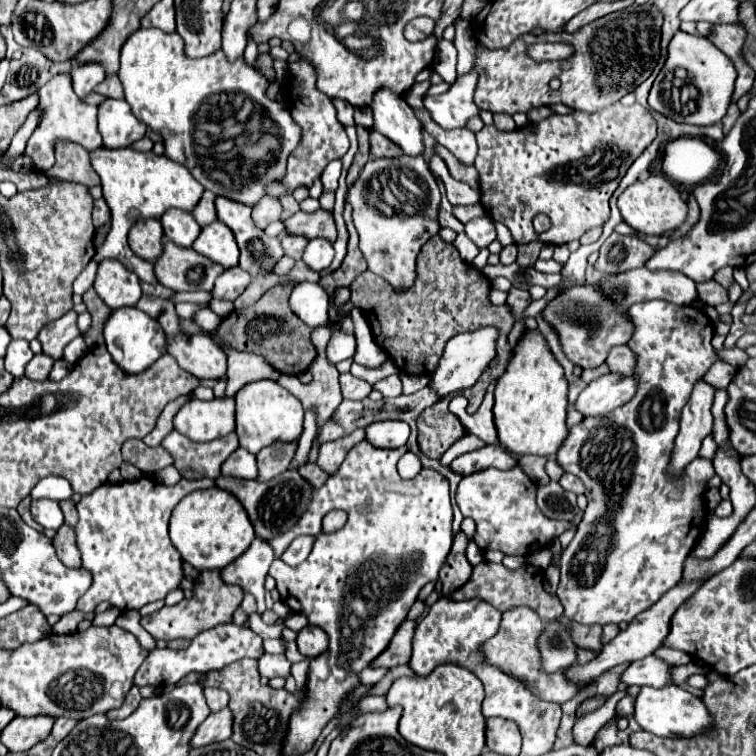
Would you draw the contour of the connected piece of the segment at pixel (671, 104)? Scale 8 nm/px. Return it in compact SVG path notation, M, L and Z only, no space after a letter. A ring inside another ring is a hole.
M679 30L669 44L667 62L651 88L649 106L683 124L711 126L721 122L721 118L727 114L735 90L735 78L737 72L731 58L725 56L711 40ZM679 70L683 70L683 74Z

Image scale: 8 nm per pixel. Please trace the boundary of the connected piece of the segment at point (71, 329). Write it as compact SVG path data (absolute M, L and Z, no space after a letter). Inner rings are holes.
M67 312L59 320L53 320L41 328L37 338L43 346L43 352L53 360L59 360L63 356L65 346L81 334L75 320L77 320L77 312Z

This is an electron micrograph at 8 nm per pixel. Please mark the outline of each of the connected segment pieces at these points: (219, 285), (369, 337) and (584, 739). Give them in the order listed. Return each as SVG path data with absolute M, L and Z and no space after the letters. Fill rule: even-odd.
M239 266L225 270L213 288L213 298L223 298L223 300L235 300L237 296L243 294L243 290L251 284L251 276L243 272Z
M353 308L351 318L355 322L355 336L357 336L357 352L353 356L355 362L361 366L367 366L367 368L381 366L387 360L387 352L383 352L383 348L379 348L379 344L375 344L367 316L359 308Z
M619 690L607 704L603 704L603 706L597 708L595 712L587 712L587 714L579 720L579 724L577 724L577 728L575 728L575 742L577 742L577 744L587 746L587 744L595 738L595 734L599 732L599 728L613 718L613 714L615 714L615 704L617 704L619 698L623 698L621 690Z

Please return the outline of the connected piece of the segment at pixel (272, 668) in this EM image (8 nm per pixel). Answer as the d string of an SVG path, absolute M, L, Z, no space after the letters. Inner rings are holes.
M259 658L259 674L265 678L287 678L289 676L289 668L291 662L263 662L263 658Z

